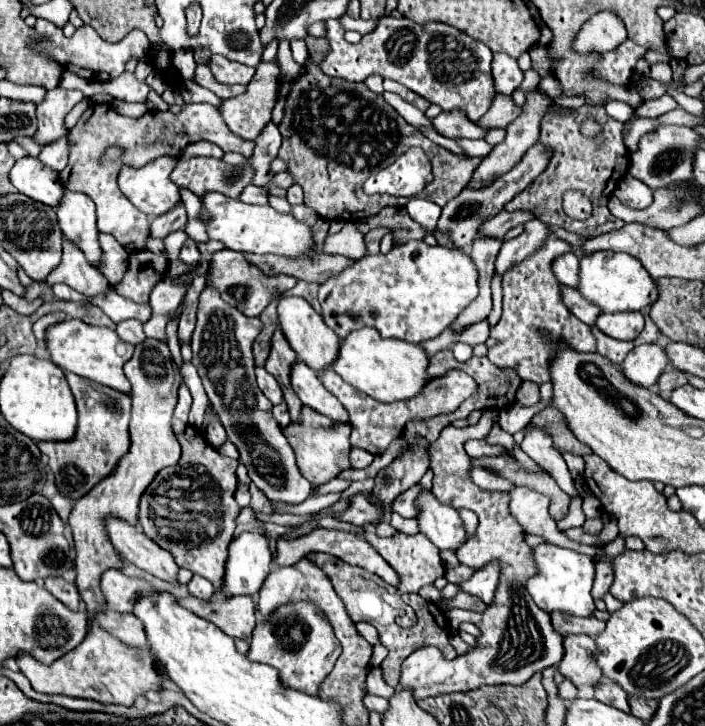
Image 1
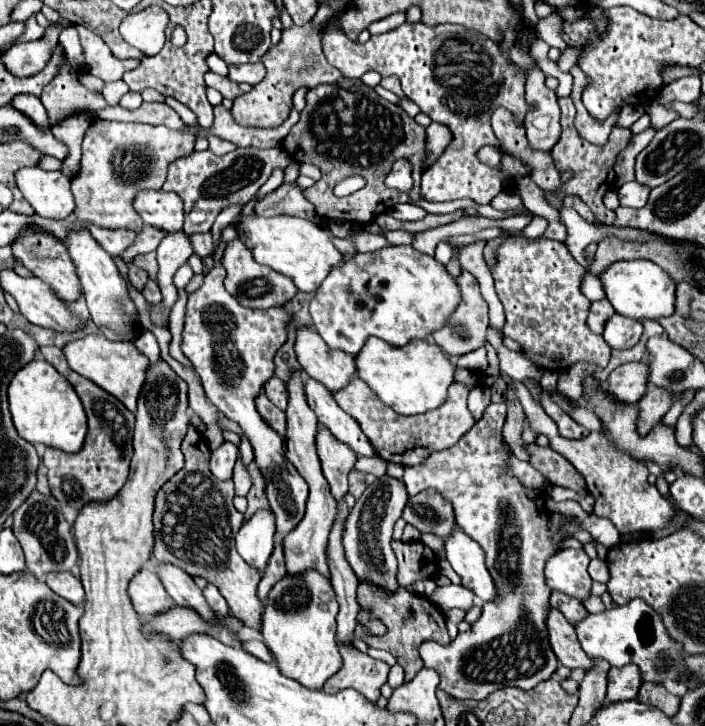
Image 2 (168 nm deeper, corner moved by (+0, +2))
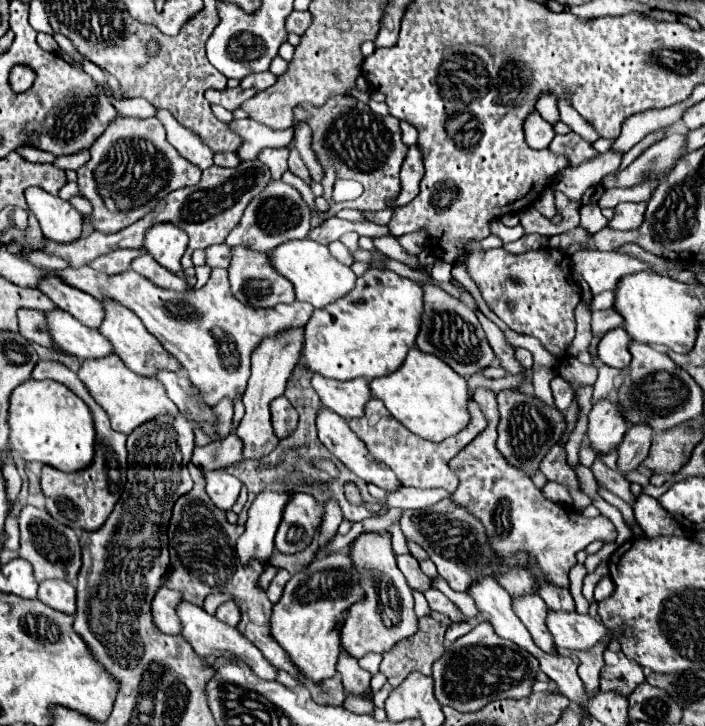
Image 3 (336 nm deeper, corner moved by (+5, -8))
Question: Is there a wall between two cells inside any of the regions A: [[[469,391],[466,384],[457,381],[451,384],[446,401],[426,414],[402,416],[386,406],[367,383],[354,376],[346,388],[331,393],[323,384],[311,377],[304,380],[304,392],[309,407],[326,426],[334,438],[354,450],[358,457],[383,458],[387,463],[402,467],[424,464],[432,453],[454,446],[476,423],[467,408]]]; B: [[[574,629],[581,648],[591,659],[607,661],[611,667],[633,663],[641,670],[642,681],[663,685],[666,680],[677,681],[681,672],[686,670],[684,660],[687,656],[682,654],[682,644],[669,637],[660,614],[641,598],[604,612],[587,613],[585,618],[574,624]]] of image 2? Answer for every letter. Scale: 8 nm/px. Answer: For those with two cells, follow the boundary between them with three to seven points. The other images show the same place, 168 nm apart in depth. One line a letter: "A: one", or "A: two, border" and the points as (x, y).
A: two, border (333, 393), (332, 395), (336, 403), (357, 423), (377, 455)
B: one

